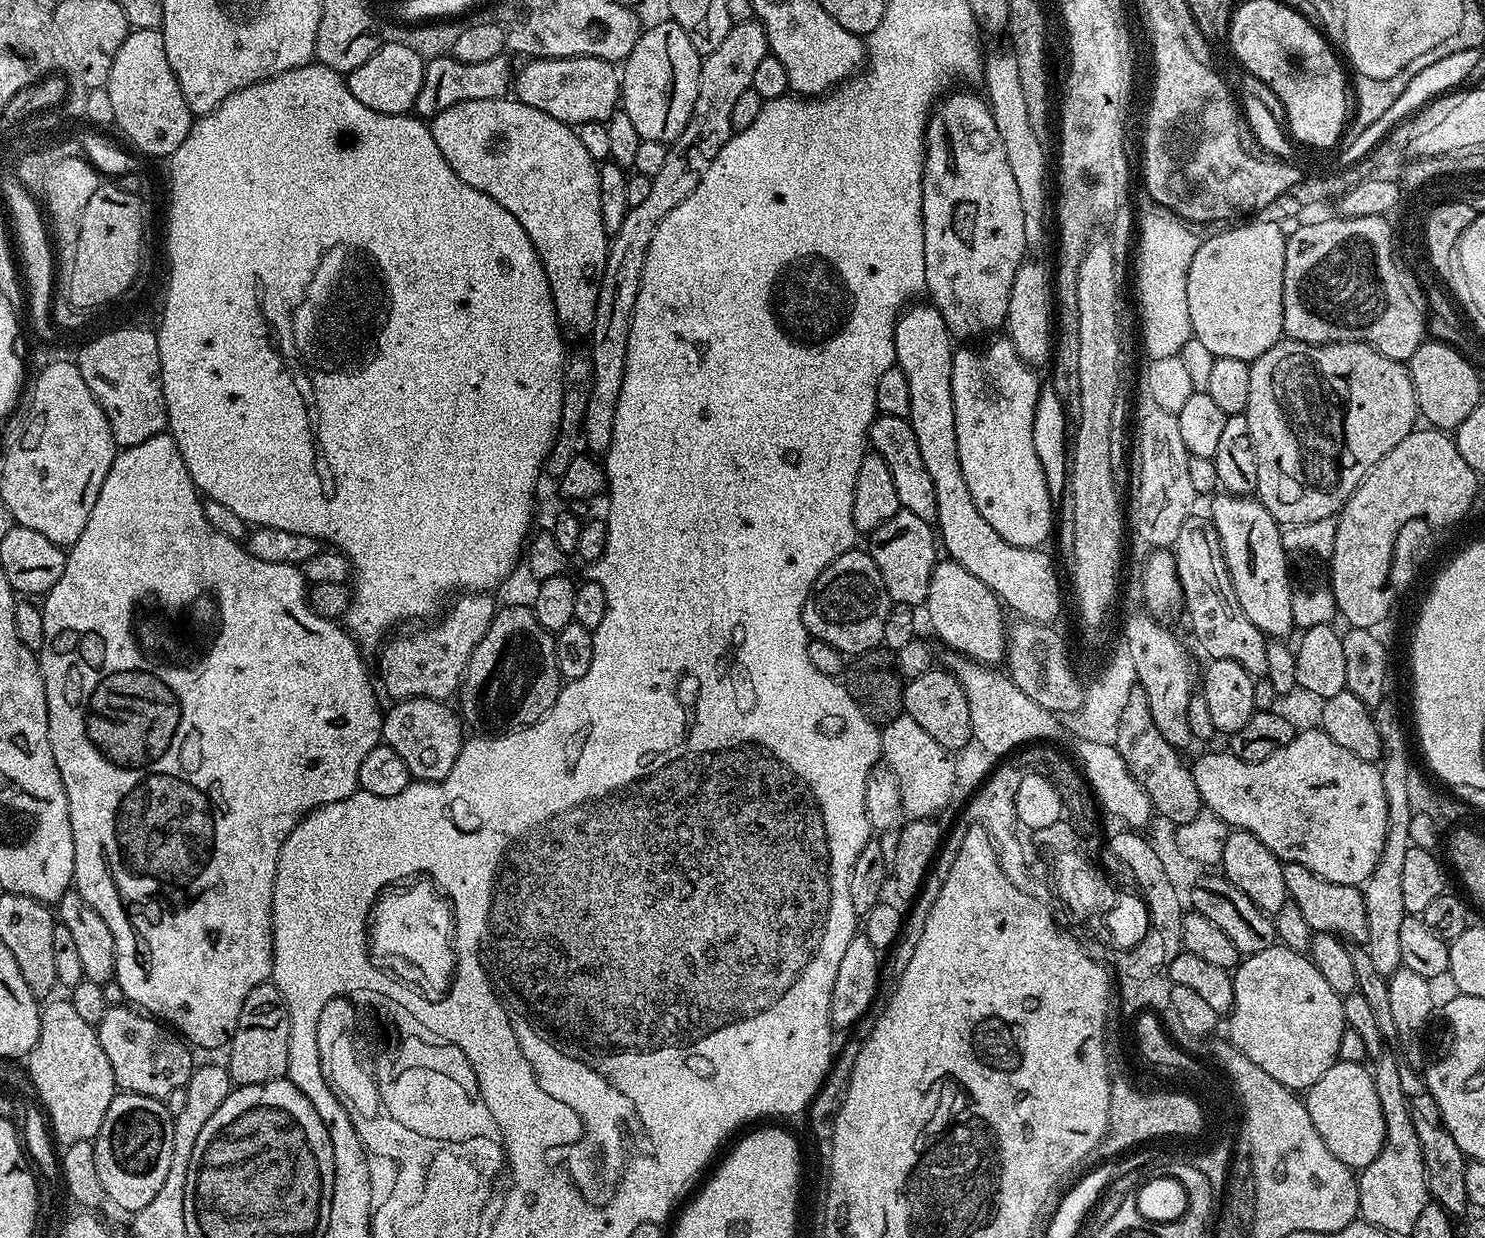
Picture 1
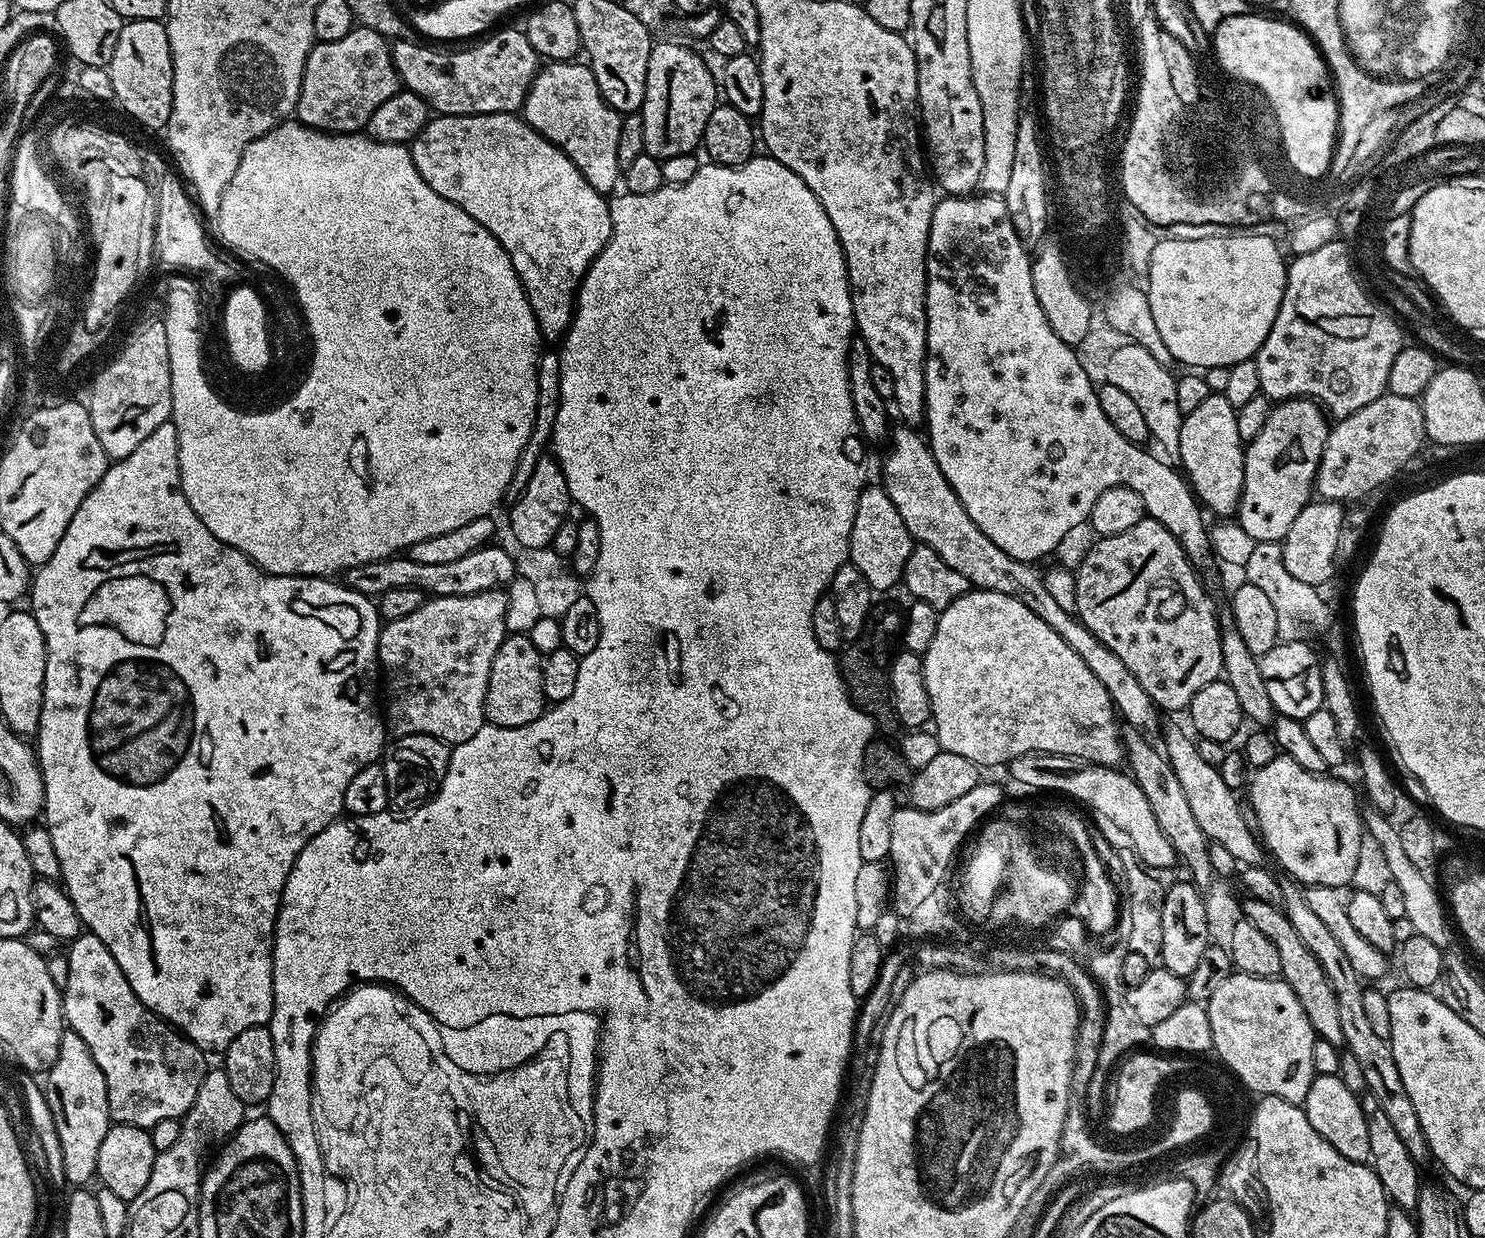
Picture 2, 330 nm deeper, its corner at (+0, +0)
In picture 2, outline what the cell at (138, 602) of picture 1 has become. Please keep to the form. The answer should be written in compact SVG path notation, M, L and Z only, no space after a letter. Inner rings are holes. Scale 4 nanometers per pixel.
M171 422L158 426L134 454L109 463L106 474L82 498L82 506L74 510L74 518L70 518L70 526L66 526L66 534L62 534L62 542L58 542L58 550L50 554L45 564L35 569L30 580L30 597L32 617L42 626L42 634L46 638L46 678L44 679L44 697L42 698L42 718L40 730L34 737L34 751L40 762L40 773L44 779L43 823L53 839L54 851L58 856L60 867L59 879L67 892L70 902L74 902L74 910L78 910L81 925L91 935L102 938L102 946L114 954L114 962L122 966L122 974L126 974L126 982L130 982L130 990L149 1008L155 1016L167 1020L173 1028L179 1030L189 1040L194 1041L205 1054L223 1053L224 1049L242 1034L242 1030L262 1028L272 1018L274 1006L274 986L272 985L272 940L276 937L276 915L280 909L280 895L284 892L286 878L296 864L298 854L326 826L330 826L344 812L346 786L350 786L354 774L367 764L377 763L386 751L386 721L378 703L378 642L382 621L380 609L373 597L364 596L360 592L345 586L343 583L323 576L270 576L262 571L242 550L214 538L210 530L206 530L202 518L190 510L190 502L186 502L186 494L180 489L180 467L178 466L178 434Z

